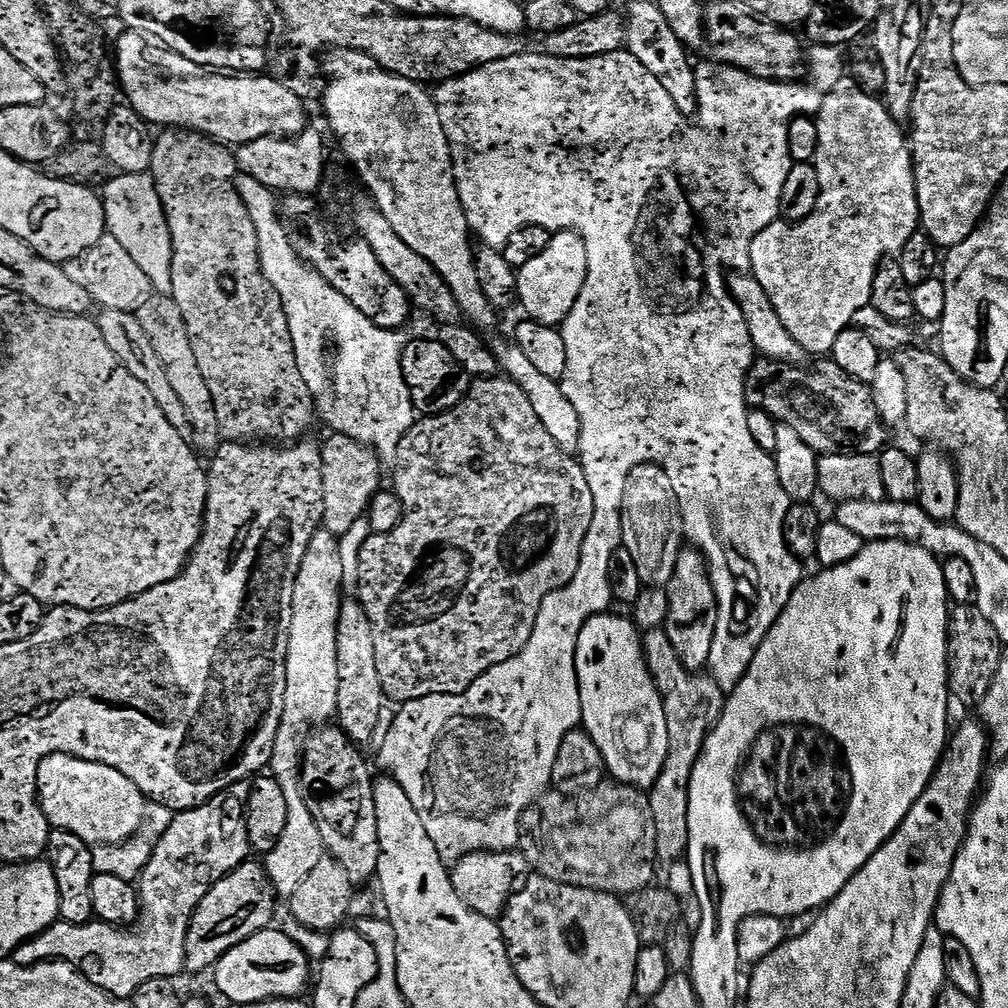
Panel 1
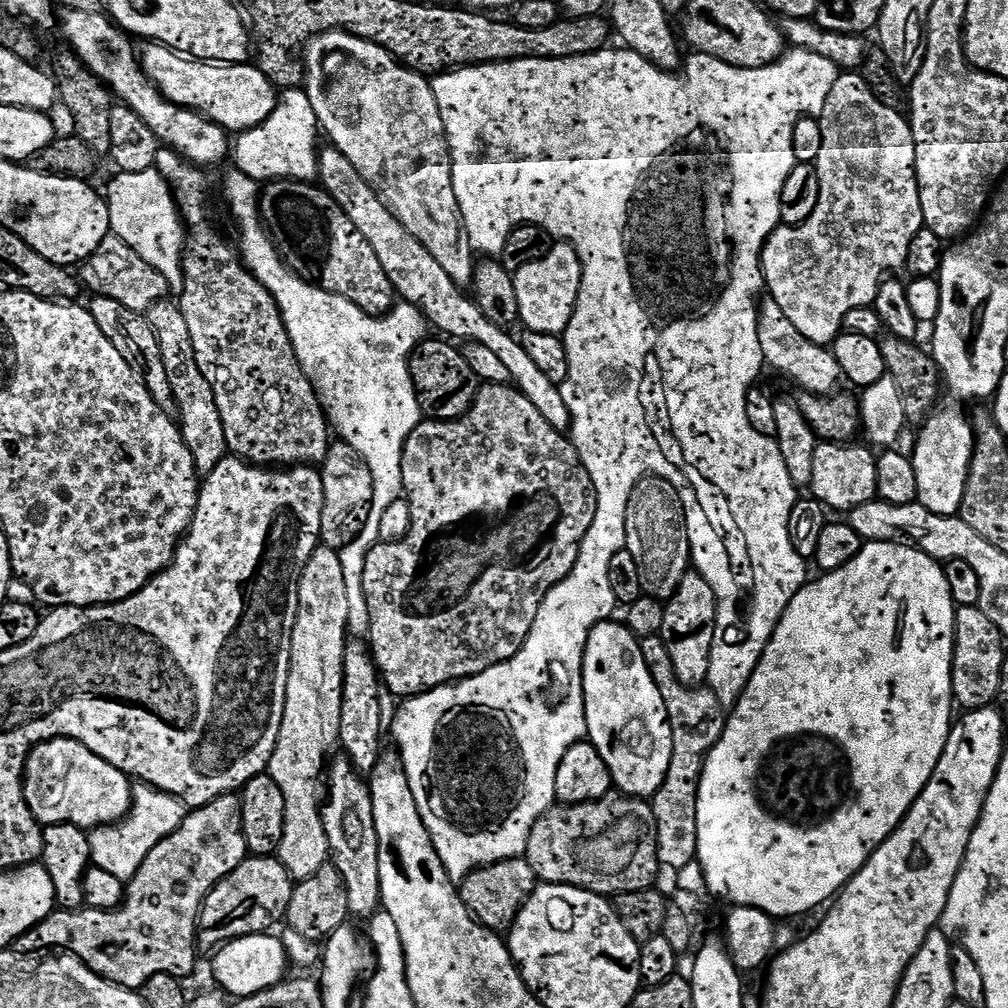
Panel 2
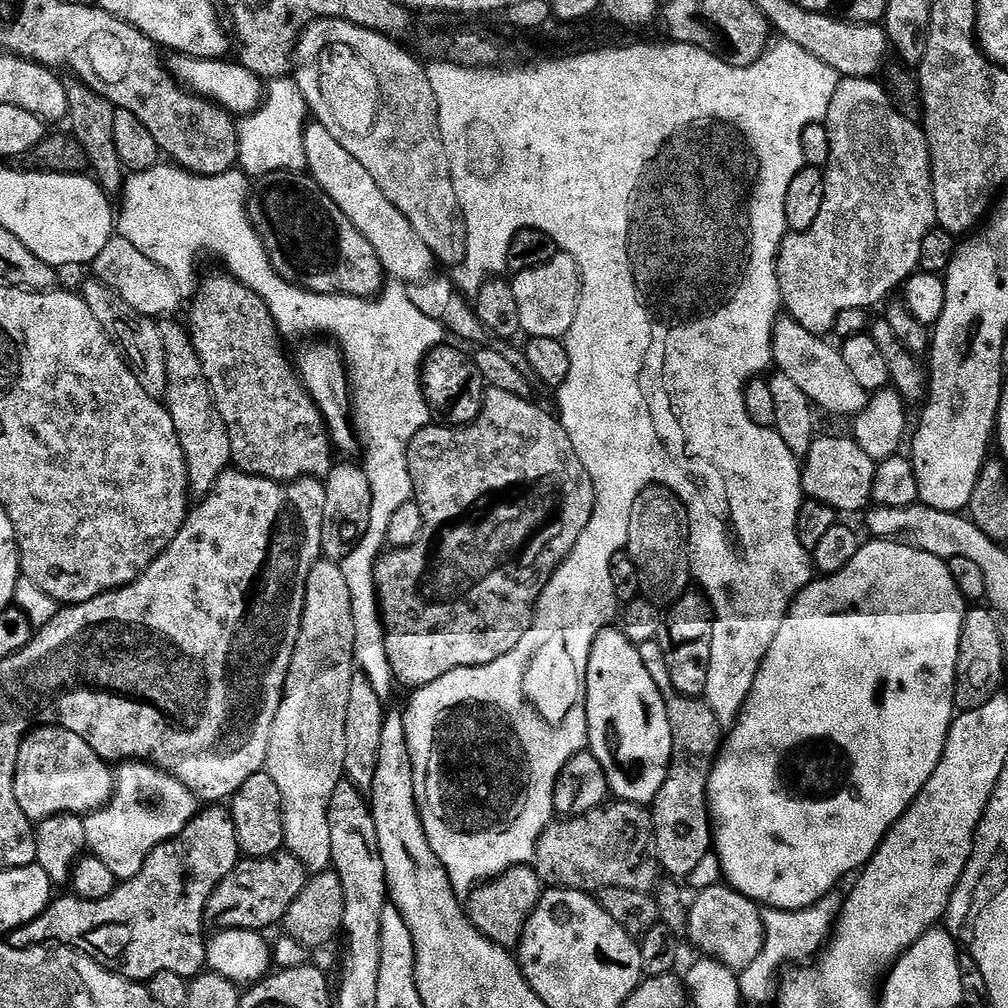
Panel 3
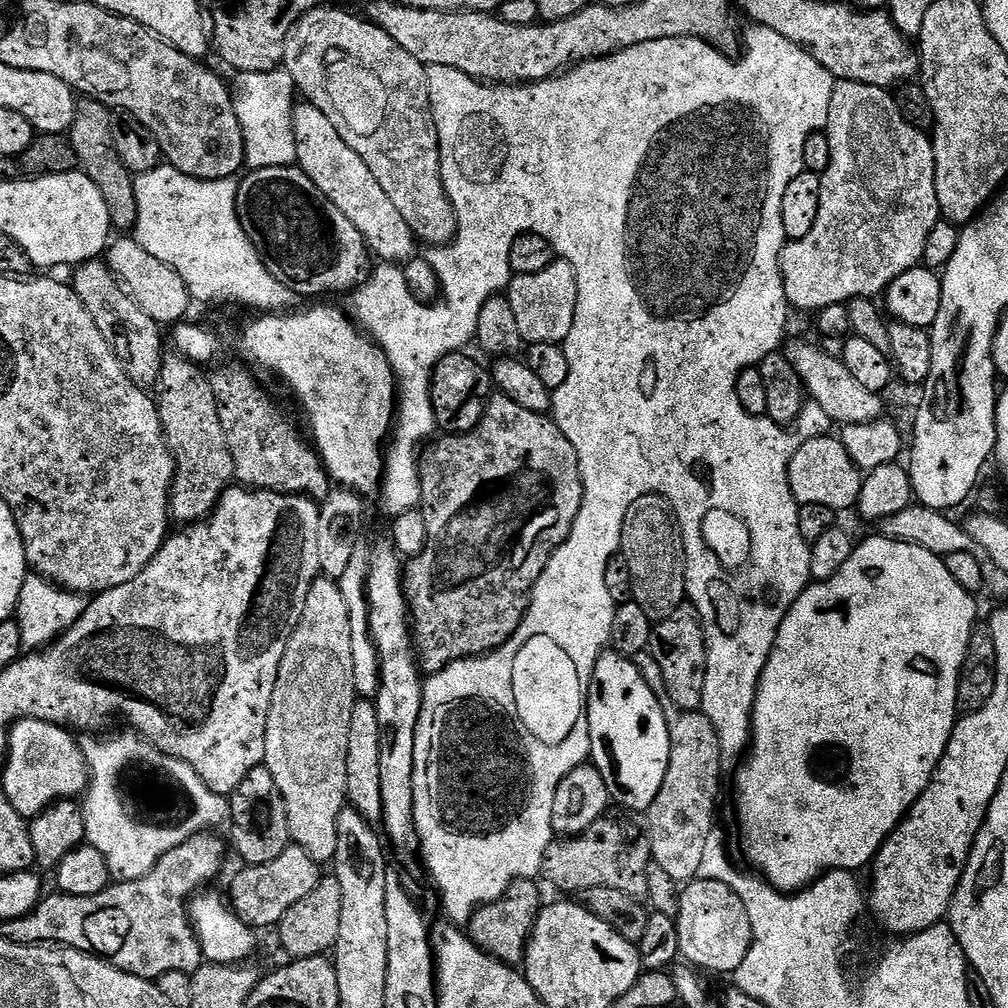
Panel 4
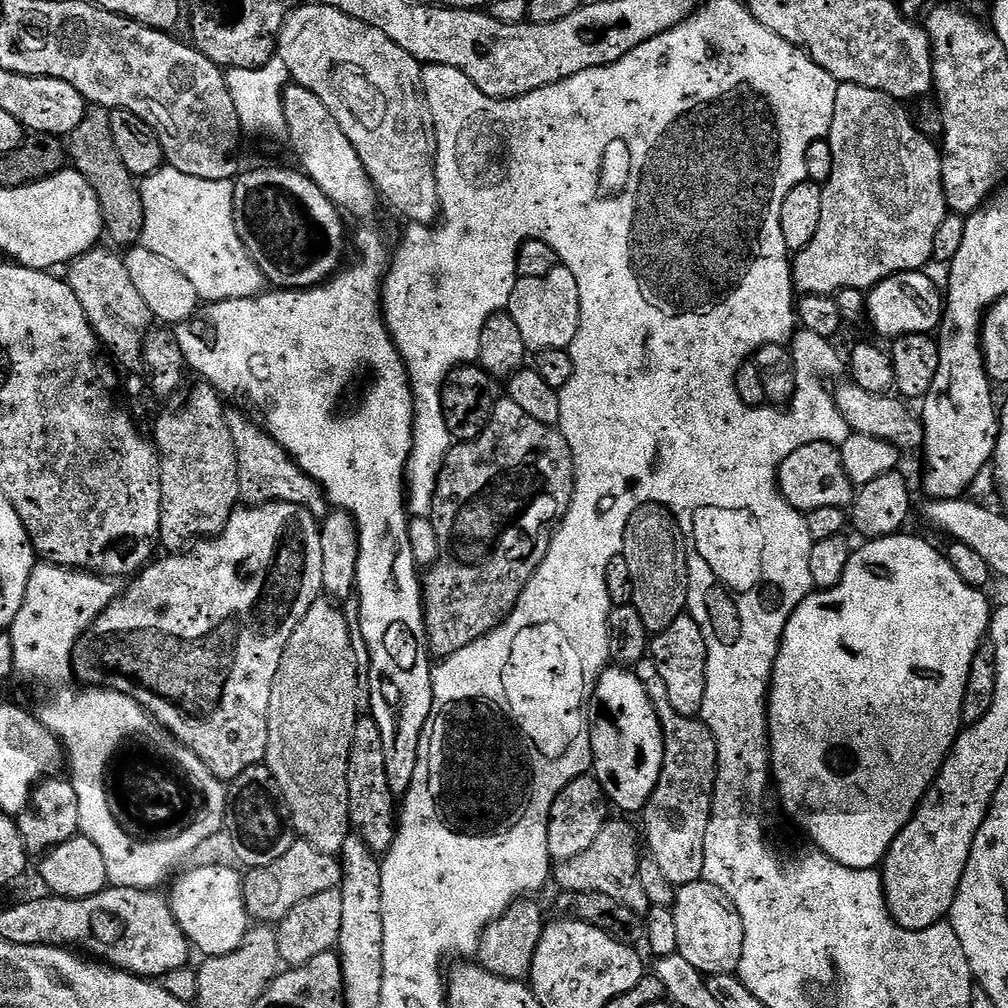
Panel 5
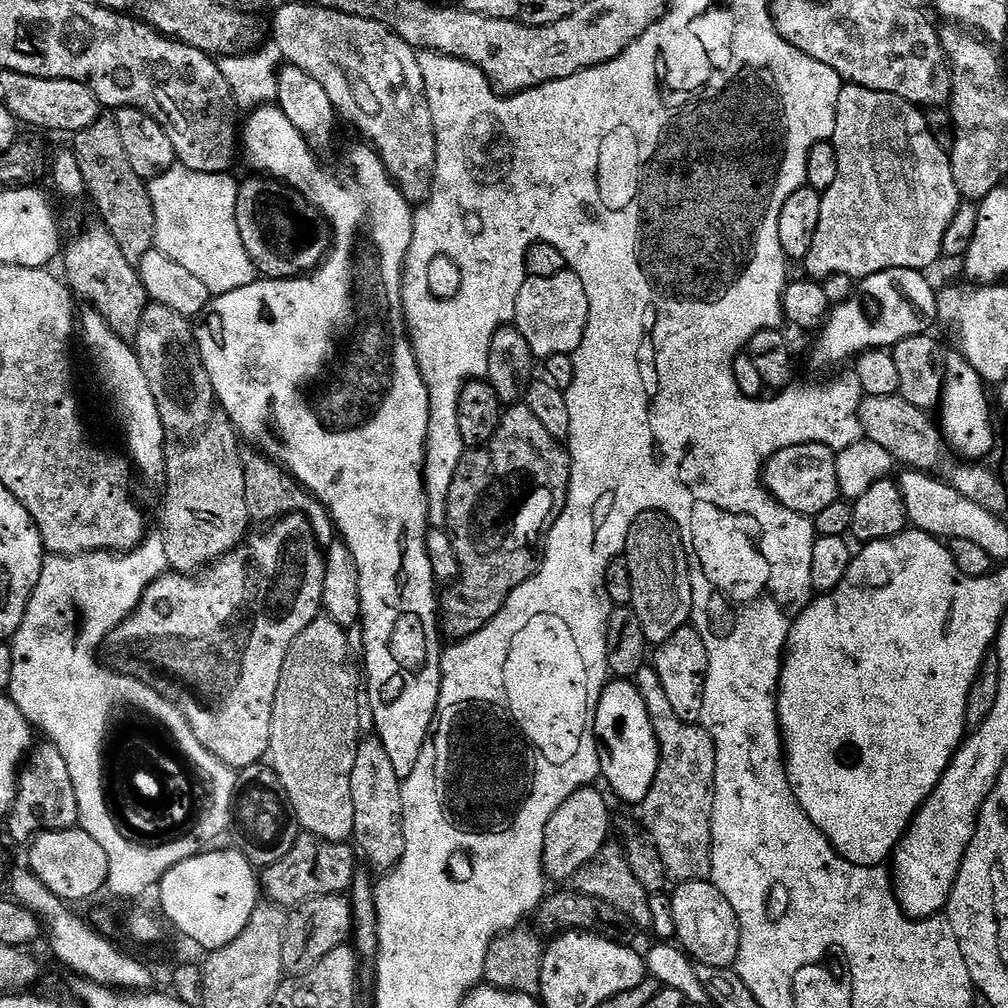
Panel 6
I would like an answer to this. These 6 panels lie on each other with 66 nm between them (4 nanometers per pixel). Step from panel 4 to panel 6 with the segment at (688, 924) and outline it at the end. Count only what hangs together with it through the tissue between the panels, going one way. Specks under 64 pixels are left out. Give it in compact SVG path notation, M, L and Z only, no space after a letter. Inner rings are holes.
M711 879L686 880L675 885L676 889L670 892L672 897L672 913L674 914L674 926L676 927L676 940L679 947L691 957L696 964L706 966L718 966L719 968L731 968L738 958L738 946L740 945L740 927L738 918L734 914L734 906L726 902L726 898L717 890Z

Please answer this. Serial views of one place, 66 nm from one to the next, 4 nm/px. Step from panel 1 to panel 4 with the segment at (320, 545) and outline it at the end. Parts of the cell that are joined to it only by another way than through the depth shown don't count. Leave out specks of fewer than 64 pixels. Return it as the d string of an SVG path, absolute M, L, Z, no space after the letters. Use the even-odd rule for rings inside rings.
M318 578L310 586L310 594L306 596L306 610L302 610L302 619L294 630L290 642L286 642L286 654L282 654L282 666L278 666L278 682L274 682L274 698L270 702L270 714L266 718L266 754L263 767L274 774L274 782L278 782L278 790L282 790L282 798L286 798L286 818L290 818L290 834L292 844L306 850L310 858L321 866L331 865L338 850L338 818L348 804L346 790L346 750L350 743L350 718L354 715L354 706L358 699L356 693L356 656L358 650L350 638L350 614L346 610L346 602L342 599L339 583L327 578Z

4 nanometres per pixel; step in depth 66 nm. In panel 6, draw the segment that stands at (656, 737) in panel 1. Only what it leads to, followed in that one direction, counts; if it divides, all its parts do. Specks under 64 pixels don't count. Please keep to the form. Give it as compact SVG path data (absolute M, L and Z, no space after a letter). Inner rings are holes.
M616 678L605 684L596 707L594 734L596 735L596 749L600 755L600 776L612 787L611 795L613 797L616 795L618 799L625 800L633 806L643 804L656 777L660 761L660 747L656 741L654 726L650 722L650 714L646 714L646 702L642 702L642 694L631 679Z

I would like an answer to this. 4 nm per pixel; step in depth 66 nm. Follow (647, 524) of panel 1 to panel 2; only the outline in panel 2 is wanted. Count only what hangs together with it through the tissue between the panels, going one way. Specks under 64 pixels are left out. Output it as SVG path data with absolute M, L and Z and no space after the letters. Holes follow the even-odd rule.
M649 474L634 486L624 515L624 547L634 554L640 591L661 602L667 602L674 590L678 590L678 582L682 582L682 578L690 571L691 564L688 563L694 560L688 532L689 521L686 516L684 521L680 513L680 496L681 493L669 480Z

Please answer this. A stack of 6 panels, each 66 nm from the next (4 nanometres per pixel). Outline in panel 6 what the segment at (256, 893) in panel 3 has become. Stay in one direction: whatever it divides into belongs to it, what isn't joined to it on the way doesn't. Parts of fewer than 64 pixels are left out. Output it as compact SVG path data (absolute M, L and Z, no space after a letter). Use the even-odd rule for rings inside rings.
M297 835L286 858L278 858L262 872L262 892L273 904L285 910L294 910L313 896L339 896L347 893L358 874L358 856L351 843L330 842L317 836Z

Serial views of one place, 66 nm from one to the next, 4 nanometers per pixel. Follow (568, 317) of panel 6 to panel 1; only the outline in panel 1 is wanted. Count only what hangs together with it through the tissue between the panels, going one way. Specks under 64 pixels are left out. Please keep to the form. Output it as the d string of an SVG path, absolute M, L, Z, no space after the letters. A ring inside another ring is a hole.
M554 232L546 250L517 271L516 300L524 307L523 315L527 319L555 328L563 325L570 310L574 310L574 302L578 302L587 277L584 238L577 232Z

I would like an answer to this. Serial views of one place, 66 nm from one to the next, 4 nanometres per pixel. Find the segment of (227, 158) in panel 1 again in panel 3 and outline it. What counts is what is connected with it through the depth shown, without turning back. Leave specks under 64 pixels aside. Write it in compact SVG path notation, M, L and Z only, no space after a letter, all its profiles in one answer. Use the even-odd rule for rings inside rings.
M230 274L223 275L199 281L196 295L190 300L192 309L188 312L186 327L202 362L218 414L228 431L232 464L248 476L260 476L277 484L291 484L293 480L305 478L327 481L333 475L334 449L320 408L304 391L293 361L291 364L284 357L280 329L266 304Z

